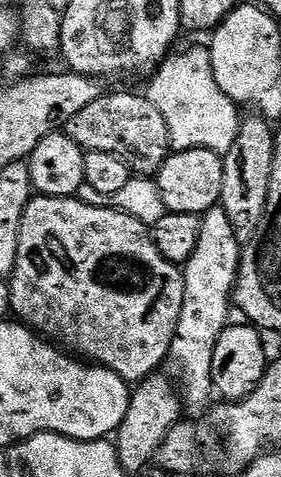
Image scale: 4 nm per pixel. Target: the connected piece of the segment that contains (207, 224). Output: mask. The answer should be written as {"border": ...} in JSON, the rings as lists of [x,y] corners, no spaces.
{"border":[[[222,207],[210,209],[199,218],[201,235],[197,247],[182,266],[185,279],[185,303],[181,307],[181,319],[177,319],[177,331],[171,344],[169,365],[175,368],[174,380],[181,390],[181,396],[188,406],[207,407],[213,401],[211,372],[213,371],[213,347],[225,331],[233,314],[235,280],[239,274],[239,260],[243,245],[229,223]]]}

